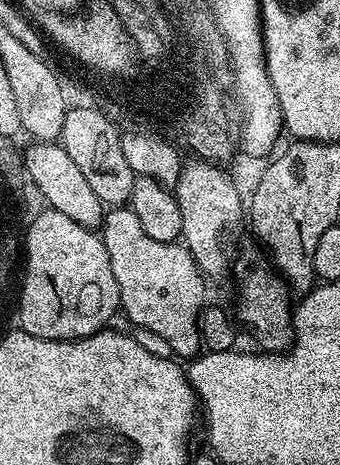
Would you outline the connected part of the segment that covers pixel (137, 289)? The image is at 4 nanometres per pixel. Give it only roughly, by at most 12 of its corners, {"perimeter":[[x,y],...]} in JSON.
{"perimeter":[[129,205],[99,234],[120,310],[185,361],[202,350],[207,280]]}

